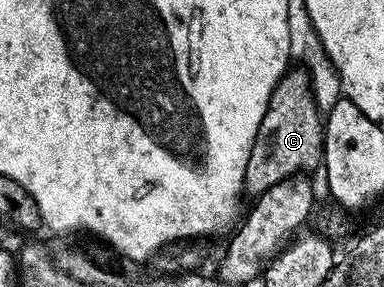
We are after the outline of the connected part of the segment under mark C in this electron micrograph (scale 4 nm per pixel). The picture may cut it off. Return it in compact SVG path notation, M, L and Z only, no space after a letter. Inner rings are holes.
M287 69L276 84L272 96L268 100L268 108L264 112L264 120L260 120L260 128L256 132L256 140L252 144L252 152L248 156L246 169L245 193L250 196L263 194L272 184L280 184L280 180L290 178L293 174L314 172L319 169L322 160L322 139L324 137L324 114L319 110L311 90L311 78L305 69Z

